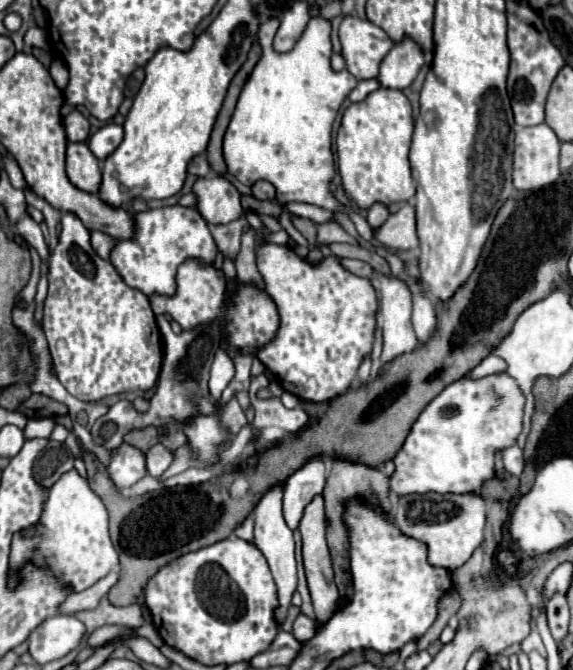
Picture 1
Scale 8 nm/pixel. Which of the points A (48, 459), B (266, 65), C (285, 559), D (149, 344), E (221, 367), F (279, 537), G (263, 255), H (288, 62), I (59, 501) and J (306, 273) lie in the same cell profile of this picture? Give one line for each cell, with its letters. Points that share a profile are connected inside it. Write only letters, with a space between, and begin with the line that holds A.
A
B H
C F
D
E
G J
I

